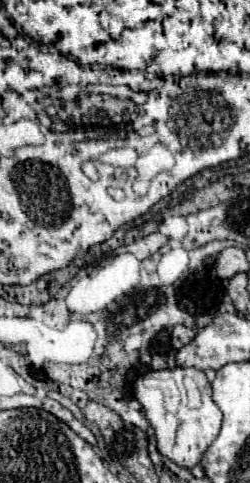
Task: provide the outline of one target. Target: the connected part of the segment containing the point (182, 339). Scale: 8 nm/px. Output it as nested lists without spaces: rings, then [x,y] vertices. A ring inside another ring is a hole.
[[[175,325],[171,331],[171,345],[173,349],[181,349],[183,345],[187,345],[191,339],[195,337],[195,331],[185,327],[185,325]]]

